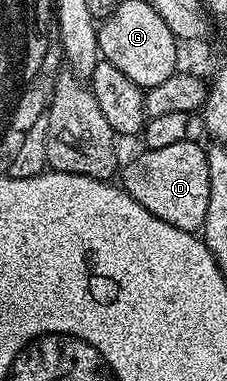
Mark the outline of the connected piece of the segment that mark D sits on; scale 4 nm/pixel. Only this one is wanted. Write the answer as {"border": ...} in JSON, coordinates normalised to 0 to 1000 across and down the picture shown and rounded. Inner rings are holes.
{"border":[[[837,362],[758,383],[639,388],[524,451],[524,483],[551,507],[630,551],[665,551],[683,572],[789,593],[789,604],[863,612],[899,601],[912,572],[912,520],[930,520],[930,467],[912,457],[907,391]]]}

